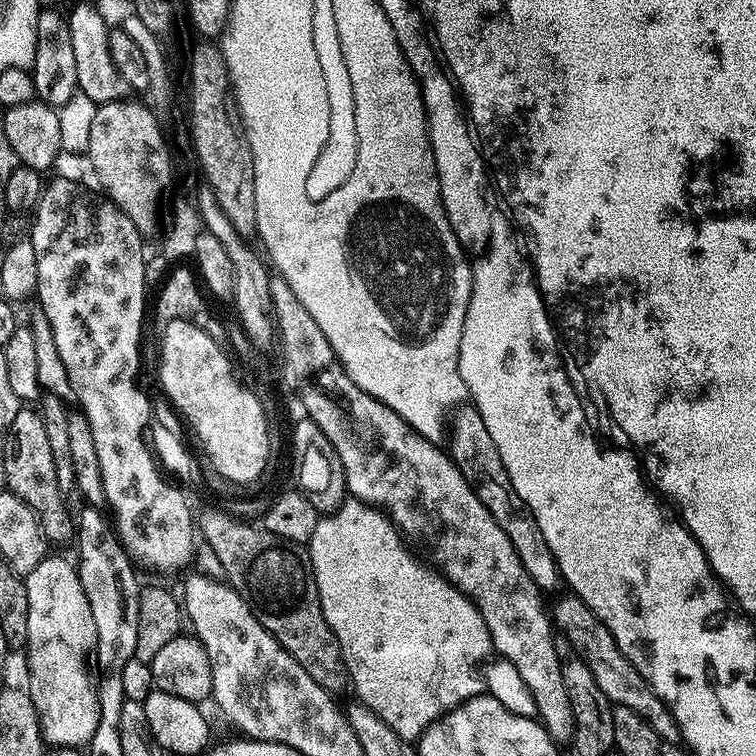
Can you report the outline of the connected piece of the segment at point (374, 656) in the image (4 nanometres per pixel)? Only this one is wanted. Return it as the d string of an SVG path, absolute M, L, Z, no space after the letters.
M348 498L335 512L321 515L310 541L310 555L312 569L316 575L320 605L330 630L336 635L336 641L340 647L340 656L344 660L344 668L348 671L351 691L356 691L355 699L366 705L372 713L378 714L403 740L416 742L419 741L424 730L432 725L434 720L440 719L470 698L479 696L485 691L484 665L491 657L494 649L490 634L486 630L486 622L480 611L476 609L475 603L469 600L455 584L451 584L443 573L440 573L435 567L427 568L422 561L415 560L412 557L411 550L404 543L406 543L406 540L399 527L381 509L365 504L363 500Z

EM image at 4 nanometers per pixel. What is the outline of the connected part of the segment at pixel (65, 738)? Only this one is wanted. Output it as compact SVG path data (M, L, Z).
M45 555L44 560L23 577L30 602L26 687L38 710L45 741L57 748L80 748L94 738L100 717L96 684L90 671L90 657L96 646L94 614L90 611L90 602L86 602L86 590L82 590L77 565L52 555Z

